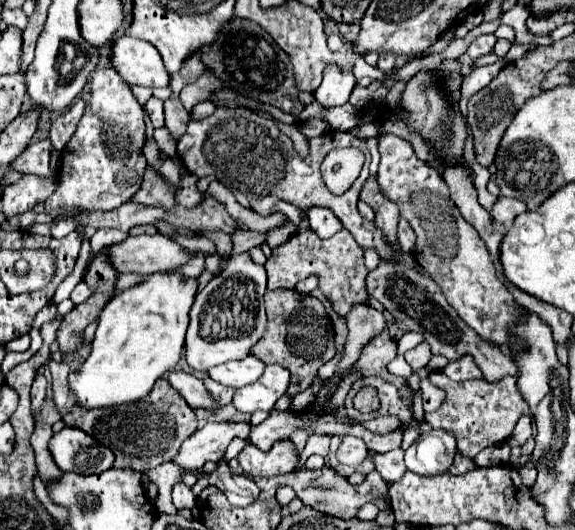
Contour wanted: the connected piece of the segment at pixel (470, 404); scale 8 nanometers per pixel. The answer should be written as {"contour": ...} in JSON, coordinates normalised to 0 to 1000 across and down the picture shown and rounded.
{"contour":[[[758,700],[758,704],[748,704],[748,719],[758,730],[776,738],[776,753],[762,775],[737,783],[737,791],[751,809],[790,813],[790,821],[797,828],[797,851],[814,862],[831,858],[842,843],[877,836],[890,821],[901,787],[918,779],[915,757],[908,753],[908,745],[901,745],[897,711],[890,711],[890,708],[883,708],[863,723],[852,723],[842,711],[793,723],[786,715],[779,715],[769,700]]]}

